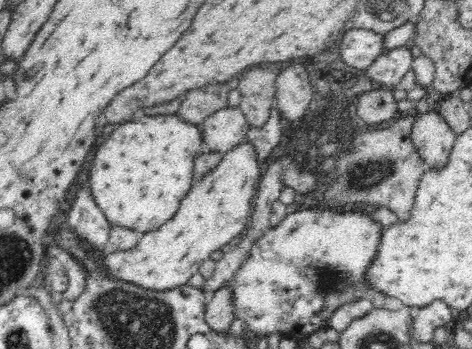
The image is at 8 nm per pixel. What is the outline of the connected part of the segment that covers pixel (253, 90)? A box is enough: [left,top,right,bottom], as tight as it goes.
[237,69,277,127]

